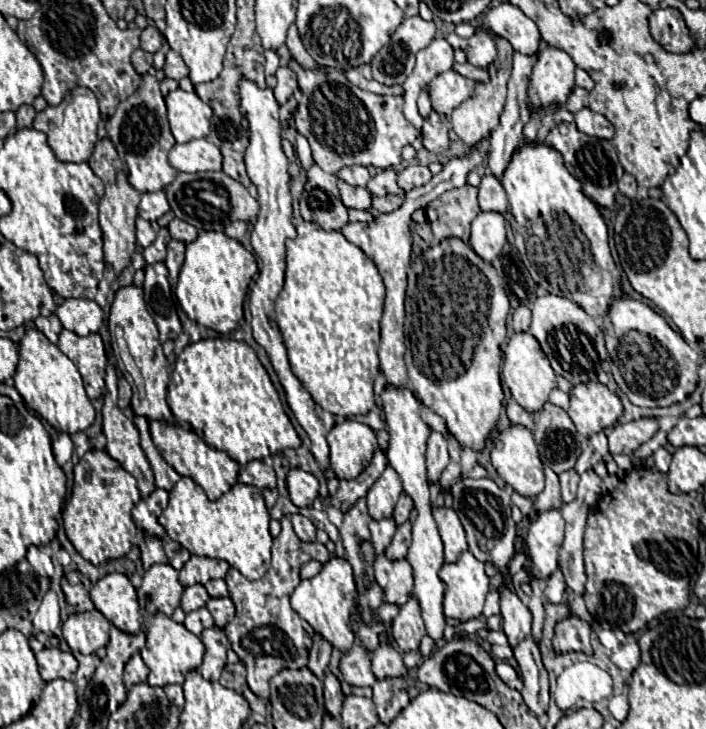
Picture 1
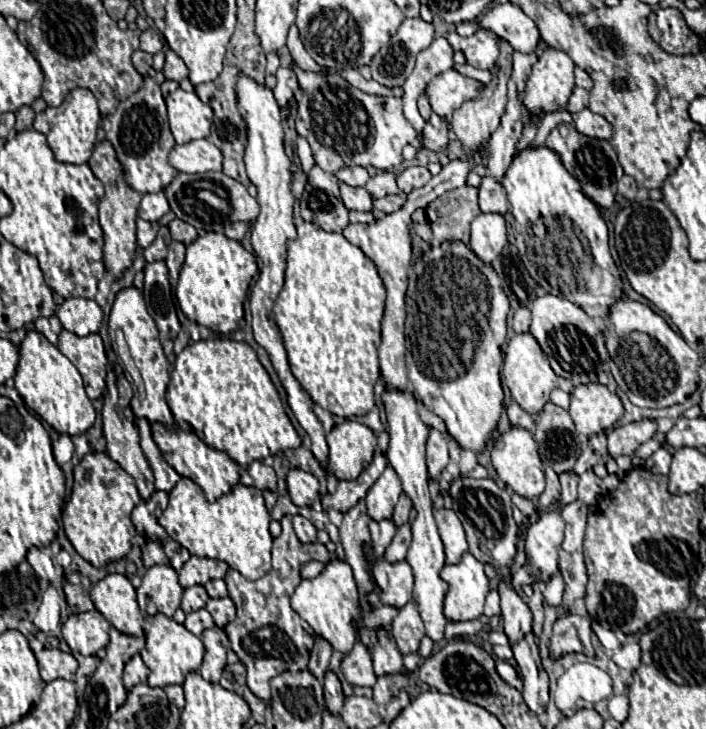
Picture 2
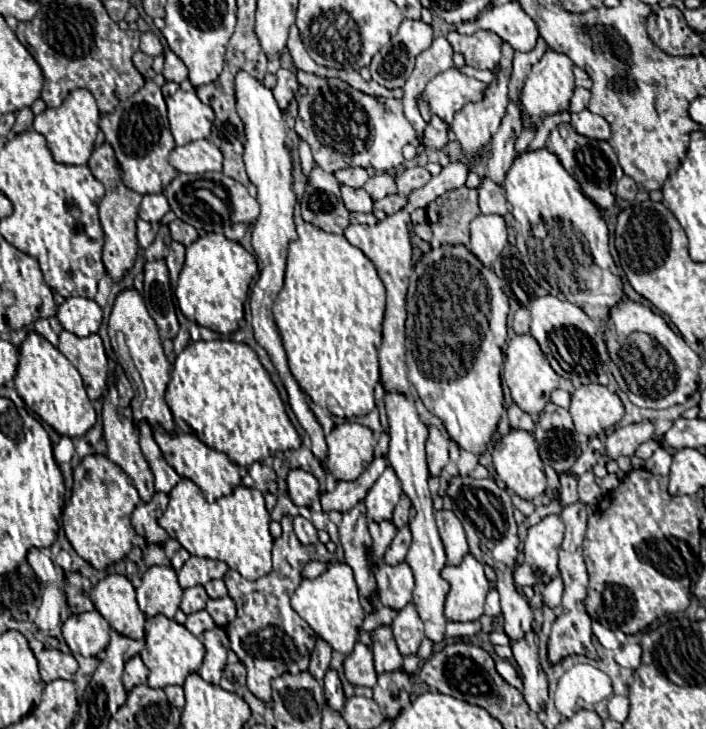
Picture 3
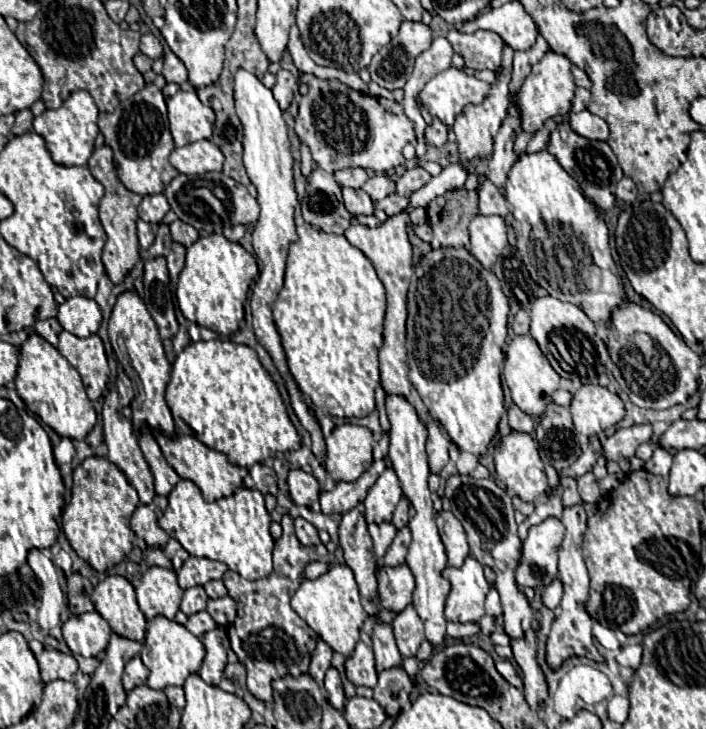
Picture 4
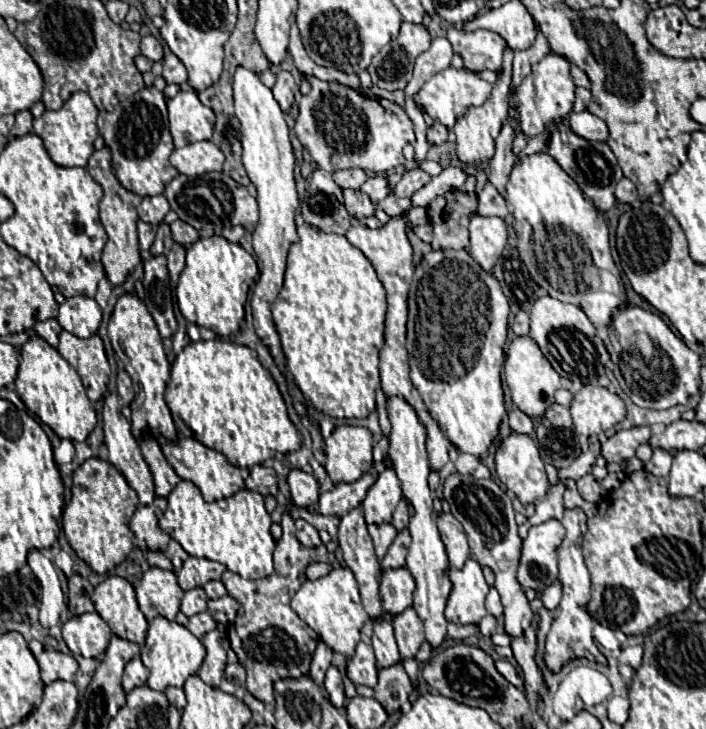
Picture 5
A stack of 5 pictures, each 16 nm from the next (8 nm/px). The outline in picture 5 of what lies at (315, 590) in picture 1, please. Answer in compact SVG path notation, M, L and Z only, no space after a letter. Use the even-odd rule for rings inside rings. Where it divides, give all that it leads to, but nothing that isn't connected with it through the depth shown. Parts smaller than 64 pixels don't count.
M346 566L332 568L326 576L318 580L306 580L292 598L292 610L334 650L344 656L352 656L356 644L360 642L360 630L368 620L362 608L358 584L354 574Z

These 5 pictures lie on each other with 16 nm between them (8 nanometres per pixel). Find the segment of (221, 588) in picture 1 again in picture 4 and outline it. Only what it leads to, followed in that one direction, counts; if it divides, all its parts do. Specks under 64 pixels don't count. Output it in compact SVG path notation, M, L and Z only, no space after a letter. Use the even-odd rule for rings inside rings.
M210 580L208 584L204 584L204 590L206 590L206 594L208 594L210 598L222 598L222 596L228 594L222 580Z

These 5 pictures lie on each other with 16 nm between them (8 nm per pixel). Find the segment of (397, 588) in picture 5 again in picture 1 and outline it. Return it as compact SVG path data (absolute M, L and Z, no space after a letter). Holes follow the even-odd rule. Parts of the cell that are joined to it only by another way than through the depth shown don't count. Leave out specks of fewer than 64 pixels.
M380 554L374 560L374 572L378 584L384 588L384 600L402 606L414 588L412 566L408 564L408 560L390 560L386 558L386 554Z

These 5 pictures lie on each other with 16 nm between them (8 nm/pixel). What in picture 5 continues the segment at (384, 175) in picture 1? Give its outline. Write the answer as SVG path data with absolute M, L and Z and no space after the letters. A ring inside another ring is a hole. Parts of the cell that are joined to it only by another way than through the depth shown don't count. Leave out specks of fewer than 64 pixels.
M372 176L372 178L368 178L368 180L362 184L360 190L366 192L366 194L370 196L370 200L376 204L376 202L380 202L382 198L386 198L386 196L394 190L394 186L388 182L386 176Z

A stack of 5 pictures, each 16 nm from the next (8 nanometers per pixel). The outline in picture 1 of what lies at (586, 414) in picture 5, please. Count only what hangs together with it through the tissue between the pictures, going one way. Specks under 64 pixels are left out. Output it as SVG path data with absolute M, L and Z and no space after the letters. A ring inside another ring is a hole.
M600 382L576 384L570 390L568 416L582 435L614 426L622 416L622 410L620 398Z

